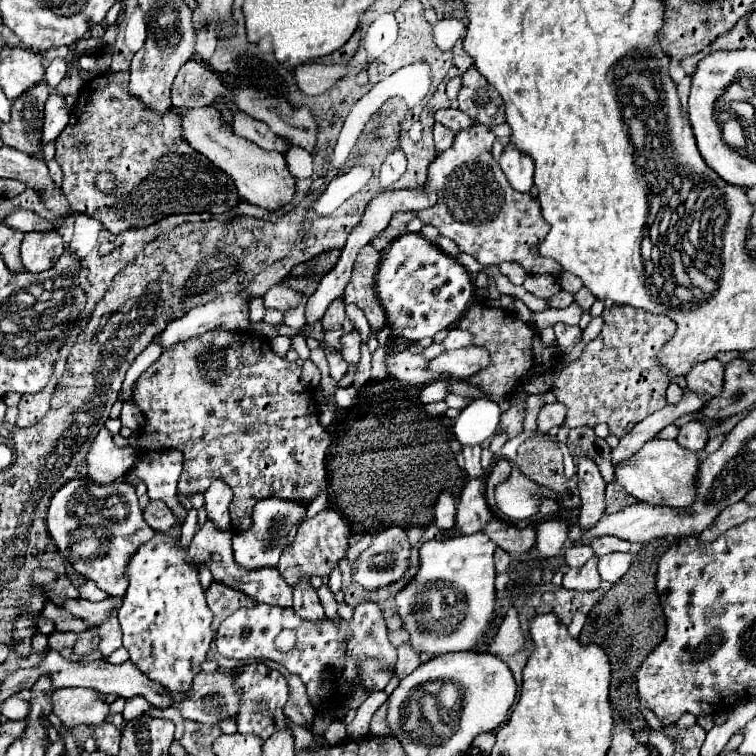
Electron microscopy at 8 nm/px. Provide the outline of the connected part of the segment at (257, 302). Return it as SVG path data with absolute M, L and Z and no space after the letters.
M253 298L249 302L249 320L255 322L255 320L263 320L263 300L261 298Z

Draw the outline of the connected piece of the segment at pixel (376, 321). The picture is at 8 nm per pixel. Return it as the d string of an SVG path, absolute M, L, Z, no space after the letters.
M371 246L361 248L361 252L355 258L353 276L343 294L343 302L357 304L367 316L373 330L381 330L385 326L385 312L377 302L377 294L375 294L375 272L379 260L381 254L375 248Z

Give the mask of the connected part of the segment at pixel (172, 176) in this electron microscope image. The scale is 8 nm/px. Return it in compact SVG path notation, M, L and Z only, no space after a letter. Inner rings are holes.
M105 72L89 80L89 84L81 90L77 98L67 128L57 136L55 148L55 160L63 170L61 192L65 194L71 210L101 220L101 224L113 234L119 234L129 228L149 226L169 214L221 214L237 206L239 202L239 194L233 180L185 142L185 138L181 136L181 118L175 112L153 112L151 108L145 108L141 100L129 96L127 72ZM101 172L109 172L115 178L115 188L111 194L105 194L97 188L97 176Z

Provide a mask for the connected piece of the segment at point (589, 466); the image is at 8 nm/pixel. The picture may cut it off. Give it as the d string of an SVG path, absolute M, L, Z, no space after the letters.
M579 458L577 462L577 488L581 494L579 526L591 528L605 512L605 480L591 458Z

